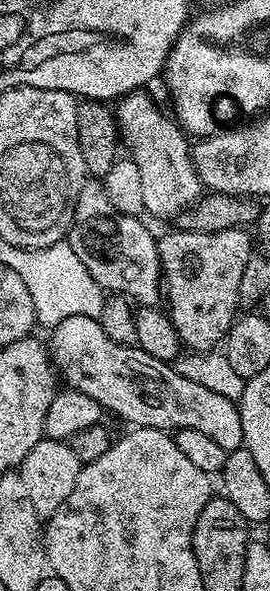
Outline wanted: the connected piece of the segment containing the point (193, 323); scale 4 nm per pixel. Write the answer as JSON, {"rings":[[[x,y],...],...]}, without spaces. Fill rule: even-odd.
{"rings":[[[241,227],[224,229],[220,233],[200,233],[199,231],[179,231],[171,229],[166,236],[158,239],[158,256],[162,266],[164,299],[168,306],[168,314],[172,325],[176,325],[176,333],[180,333],[183,348],[194,353],[210,353],[214,347],[225,340],[240,311],[238,290],[240,277],[244,277],[244,269],[252,254],[249,230]]]}

